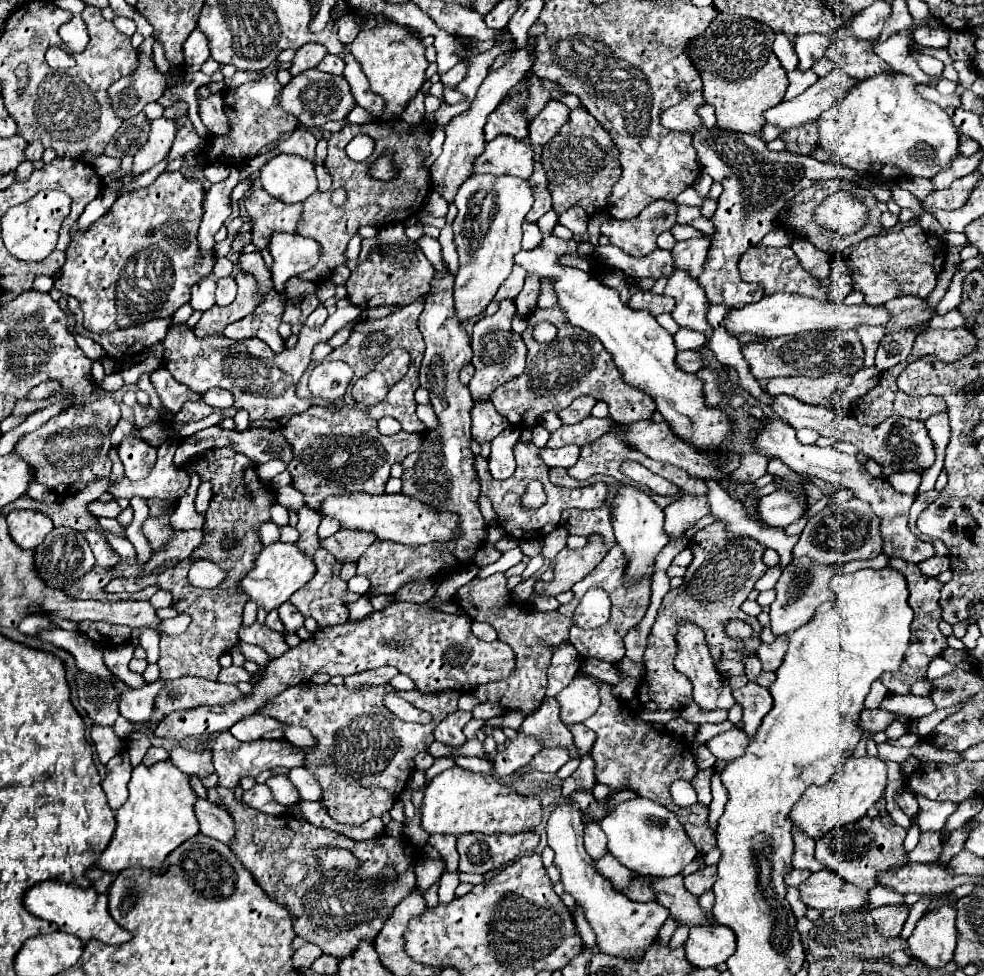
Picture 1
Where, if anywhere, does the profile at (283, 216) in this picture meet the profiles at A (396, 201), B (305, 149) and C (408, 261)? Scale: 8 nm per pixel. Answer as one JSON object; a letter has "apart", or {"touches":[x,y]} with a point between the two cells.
{"A":{"touches":[299,218]},"B":"apart","C":"apart"}

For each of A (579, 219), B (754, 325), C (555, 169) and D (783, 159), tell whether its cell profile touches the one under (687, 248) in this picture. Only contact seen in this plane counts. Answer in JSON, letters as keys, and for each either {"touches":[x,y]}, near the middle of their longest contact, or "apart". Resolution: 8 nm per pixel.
{"A":"apart","B":"apart","C":"apart","D":{"touches":[706,258]}}

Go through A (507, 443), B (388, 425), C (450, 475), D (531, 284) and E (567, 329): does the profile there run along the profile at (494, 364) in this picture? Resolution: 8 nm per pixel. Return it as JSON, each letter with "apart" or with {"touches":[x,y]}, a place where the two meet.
{"A":"apart","B":"apart","C":{"touches":[471,349]},"D":{"touches":[515,307]},"E":{"touches":[518,375]}}

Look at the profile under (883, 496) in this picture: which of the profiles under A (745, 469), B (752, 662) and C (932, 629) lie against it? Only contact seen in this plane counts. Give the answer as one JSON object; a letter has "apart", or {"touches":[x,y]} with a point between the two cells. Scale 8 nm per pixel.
{"A":{"touches":[762,453]},"B":"apart","C":{"touches":[904,560]}}

